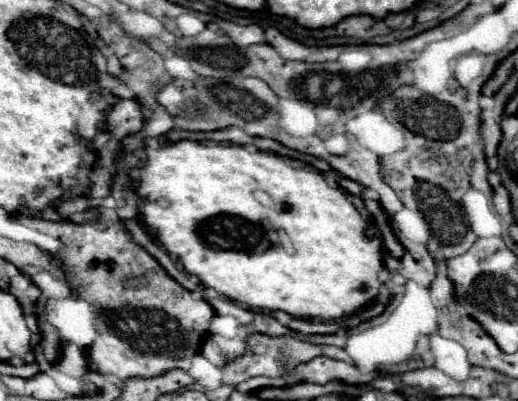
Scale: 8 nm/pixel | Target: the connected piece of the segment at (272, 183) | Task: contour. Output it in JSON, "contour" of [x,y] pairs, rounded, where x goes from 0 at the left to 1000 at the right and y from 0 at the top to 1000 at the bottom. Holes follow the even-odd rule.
{"contour":[[[351,349],[351,354],[332,354],[320,359],[305,374],[282,369],[286,379],[286,414],[278,424],[270,424],[270,459],[263,484],[270,489],[270,514],[266,514],[266,534],[274,534],[278,554],[286,564],[297,564],[305,579],[305,599],[309,608],[317,608],[317,618],[324,623],[324,633],[340,633],[347,643],[347,653],[355,658],[363,683],[375,683],[386,693],[386,703],[398,718],[409,718],[440,743],[448,743],[452,753],[486,763],[486,768],[510,768],[510,773],[548,773],[560,788],[571,793],[622,793],[622,798],[637,798],[637,793],[660,793],[668,783],[683,783],[687,773],[695,773],[699,763],[707,763],[710,753],[718,753],[730,738],[730,718],[734,718],[734,698],[730,698],[730,678],[741,668],[741,613],[737,613],[737,594],[734,589],[714,589],[707,584],[710,554],[703,554],[703,544],[695,539],[695,529],[687,524],[687,514],[672,499],[668,479],[656,464],[637,464],[625,439],[606,421],[575,421],[564,419],[560,409],[552,409],[552,399],[544,389],[525,379],[494,374],[488,362],[454,359],[386,359],[386,354],[367,354],[367,349]],[[537,574],[548,574],[568,613],[568,633],[556,633],[541,603]]]}

